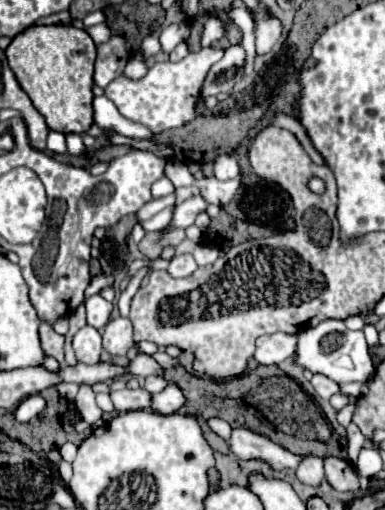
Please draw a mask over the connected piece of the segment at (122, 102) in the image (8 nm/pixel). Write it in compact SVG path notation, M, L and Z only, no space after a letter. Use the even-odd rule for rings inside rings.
M202 48L200 52L188 54L180 62L158 62L154 64L144 78L130 80L124 74L112 80L104 94L116 104L118 112L132 120L148 126L152 132L164 132L170 128L180 128L196 118L196 104L206 80L208 70L222 58L222 50Z

